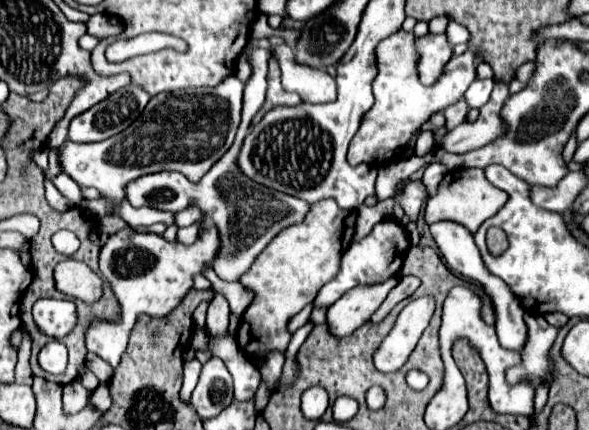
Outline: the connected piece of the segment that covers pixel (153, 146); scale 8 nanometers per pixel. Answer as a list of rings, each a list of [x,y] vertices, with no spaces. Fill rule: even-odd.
[[[227,75],[217,87],[159,93],[151,97],[141,117],[123,133],[99,143],[65,141],[59,147],[63,169],[83,187],[95,187],[107,201],[87,201],[85,209],[97,217],[109,213],[109,199],[119,201],[129,181],[157,171],[177,171],[189,181],[199,181],[225,151],[231,149],[243,109],[243,83]]]

